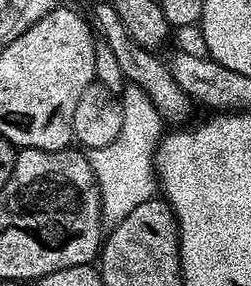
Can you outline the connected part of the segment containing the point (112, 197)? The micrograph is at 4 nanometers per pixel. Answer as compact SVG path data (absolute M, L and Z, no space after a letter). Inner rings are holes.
M127 83L120 93L123 110L123 126L114 142L99 149L89 150L92 174L98 183L102 199L102 219L107 225L113 226L124 222L140 202L155 199L160 185L154 170L154 155L158 142L164 135L162 115L152 106L152 98L140 86Z

